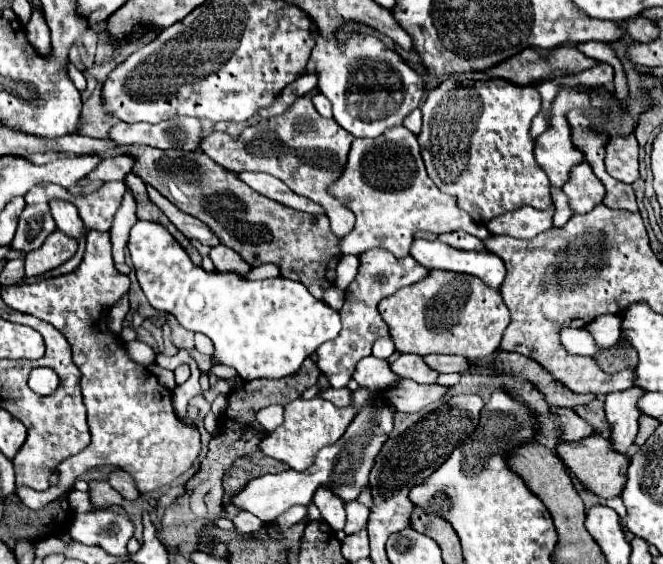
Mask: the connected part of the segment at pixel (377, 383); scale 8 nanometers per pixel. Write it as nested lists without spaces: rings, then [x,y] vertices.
[[[365,356],[357,362],[353,380],[371,390],[379,390],[379,388],[387,388],[389,384],[395,384],[399,380],[399,376],[393,376],[387,360],[379,360],[375,356]]]

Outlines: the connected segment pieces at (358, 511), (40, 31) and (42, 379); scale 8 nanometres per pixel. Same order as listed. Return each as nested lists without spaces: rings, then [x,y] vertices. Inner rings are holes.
[[[349,502],[349,504],[345,504],[345,510],[347,510],[347,524],[345,524],[343,532],[347,536],[361,532],[365,528],[365,524],[367,524],[369,508],[359,504],[359,502]]]
[[[33,10],[33,16],[31,16],[29,24],[25,24],[25,30],[27,30],[27,40],[33,42],[33,46],[37,48],[39,54],[45,54],[45,50],[51,48],[49,26],[45,24],[45,18],[41,12]]]
[[[35,368],[29,376],[29,388],[41,396],[55,392],[57,384],[59,384],[59,376],[51,368]]]

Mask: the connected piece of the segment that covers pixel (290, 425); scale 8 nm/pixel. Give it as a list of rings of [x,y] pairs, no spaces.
[[[315,396],[311,400],[297,398],[285,406],[285,422],[267,434],[267,438],[259,444],[259,448],[265,456],[285,462],[291,470],[303,472],[315,462],[317,452],[323,446],[333,444],[337,438],[341,438],[345,434],[345,428],[351,424],[355,414],[357,414],[357,410],[353,406],[337,408],[337,406],[329,404],[327,400],[321,400],[319,396]]]

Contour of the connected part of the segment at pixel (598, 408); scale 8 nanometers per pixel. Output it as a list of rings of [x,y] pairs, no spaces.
[[[593,400],[585,406],[575,406],[573,408],[591,428],[595,434],[607,434],[609,432],[609,424],[605,424],[605,412],[603,412],[603,402],[601,400]]]

